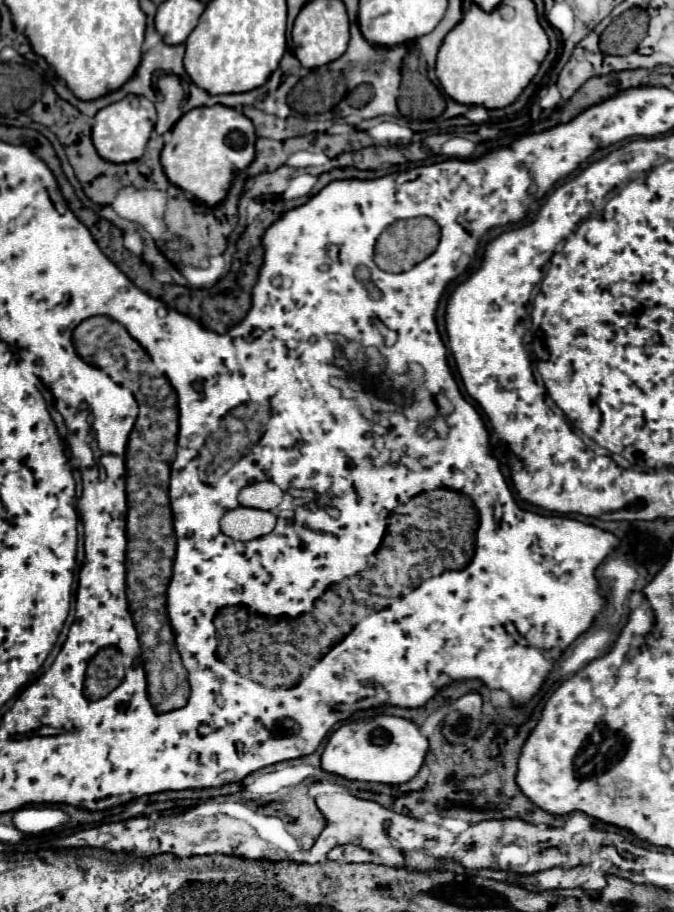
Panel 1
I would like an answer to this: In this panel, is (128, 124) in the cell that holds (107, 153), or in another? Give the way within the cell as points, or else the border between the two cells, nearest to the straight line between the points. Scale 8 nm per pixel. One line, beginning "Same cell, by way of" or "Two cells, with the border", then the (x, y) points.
Same cell, by way of (114, 153)

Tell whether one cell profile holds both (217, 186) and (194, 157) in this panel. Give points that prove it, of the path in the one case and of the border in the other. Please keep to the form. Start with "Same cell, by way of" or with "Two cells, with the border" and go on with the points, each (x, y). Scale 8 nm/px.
Same cell, by way of (202, 174)

